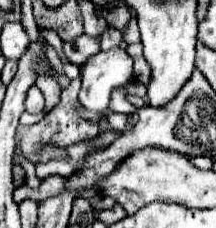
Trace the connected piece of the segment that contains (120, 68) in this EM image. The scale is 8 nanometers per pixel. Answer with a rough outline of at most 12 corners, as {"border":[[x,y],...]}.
{"border":[[113,47],[81,65],[79,101],[105,115],[111,91],[133,77],[131,55]]}

